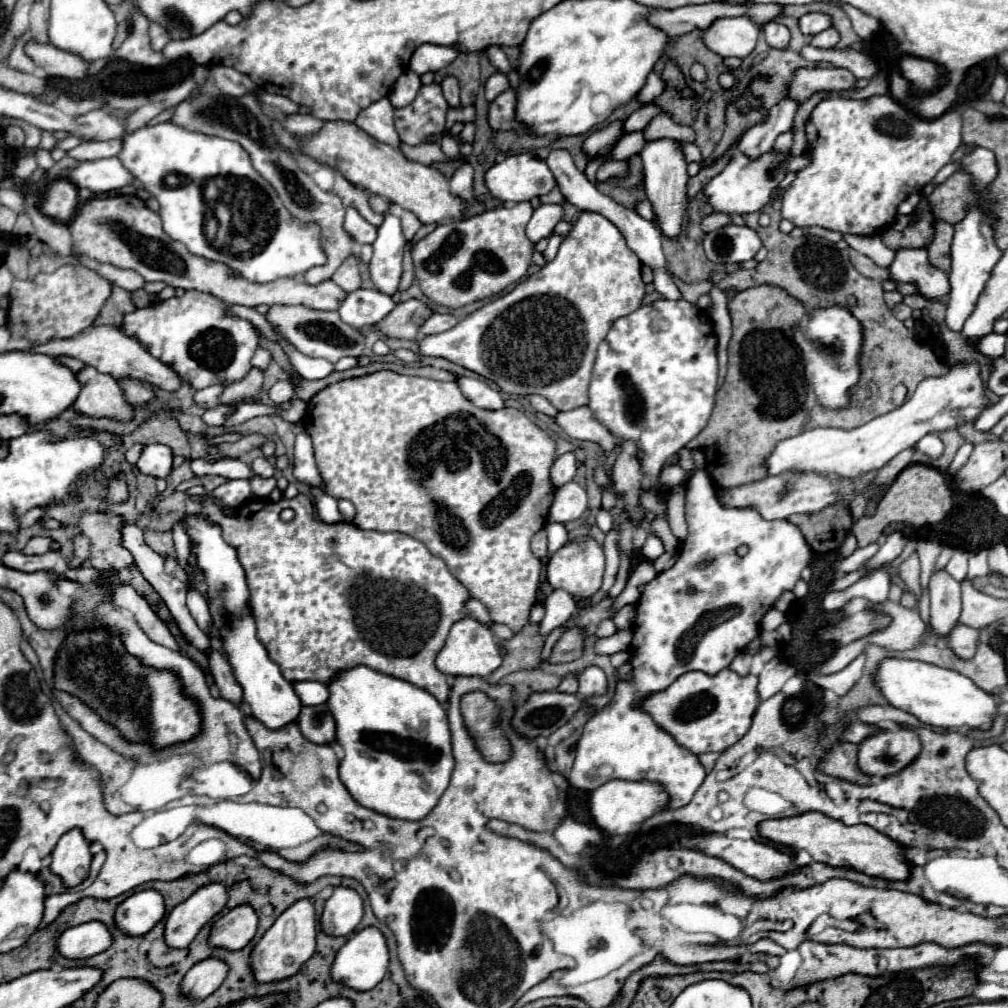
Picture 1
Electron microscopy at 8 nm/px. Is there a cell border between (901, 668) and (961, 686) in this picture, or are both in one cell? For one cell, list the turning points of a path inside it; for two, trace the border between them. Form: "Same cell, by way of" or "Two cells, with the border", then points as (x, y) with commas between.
Same cell, by way of (930, 692)

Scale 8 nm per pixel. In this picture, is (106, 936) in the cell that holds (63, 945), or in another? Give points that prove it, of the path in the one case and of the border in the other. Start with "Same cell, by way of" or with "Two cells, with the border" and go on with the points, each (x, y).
Same cell, by way of (75, 939)

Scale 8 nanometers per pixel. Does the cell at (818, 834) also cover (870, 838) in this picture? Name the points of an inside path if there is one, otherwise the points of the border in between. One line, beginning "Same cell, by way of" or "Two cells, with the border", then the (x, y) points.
Same cell, by way of (846, 838)

